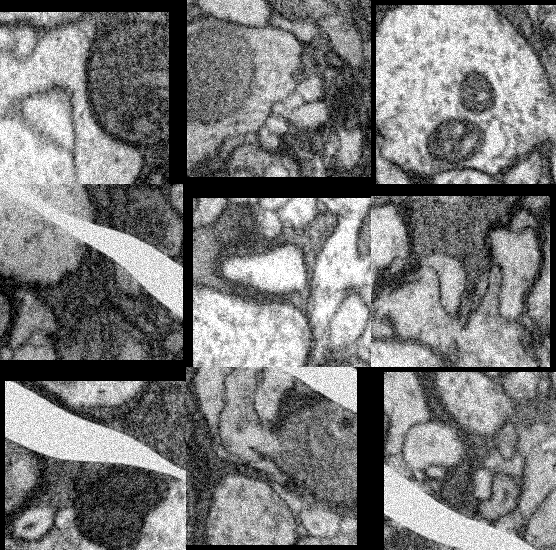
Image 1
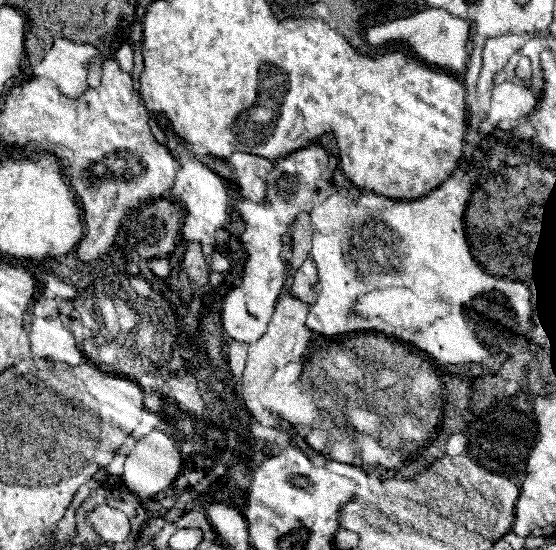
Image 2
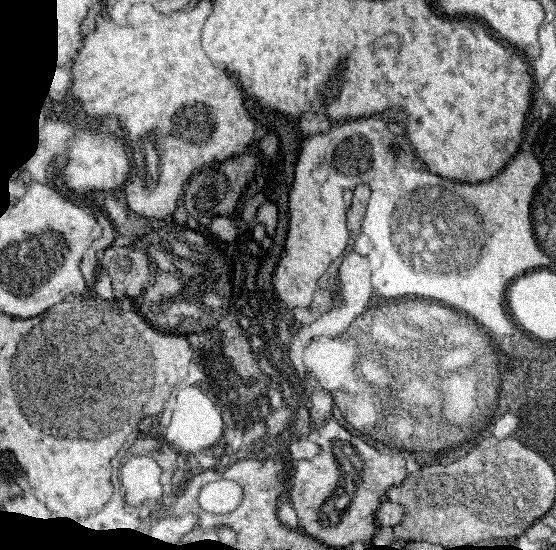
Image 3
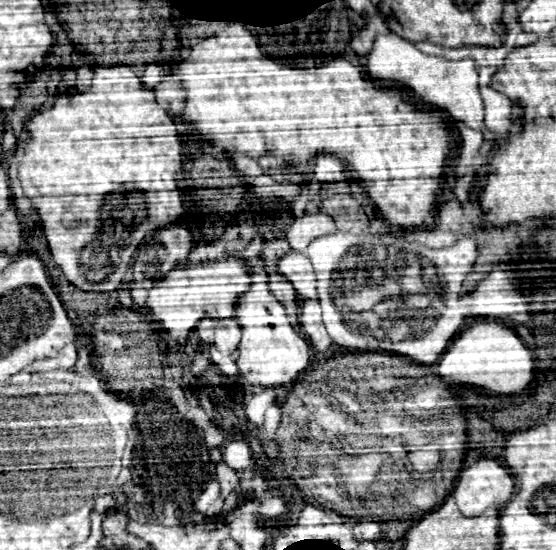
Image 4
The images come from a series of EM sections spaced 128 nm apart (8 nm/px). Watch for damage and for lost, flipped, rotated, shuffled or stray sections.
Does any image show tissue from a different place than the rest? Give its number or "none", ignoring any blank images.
none

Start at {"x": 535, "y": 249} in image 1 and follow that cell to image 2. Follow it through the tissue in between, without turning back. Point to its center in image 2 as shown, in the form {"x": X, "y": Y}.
{"x": 125, "y": 55}

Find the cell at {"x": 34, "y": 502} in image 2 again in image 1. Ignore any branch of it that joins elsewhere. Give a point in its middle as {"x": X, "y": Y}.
{"x": 206, "y": 80}

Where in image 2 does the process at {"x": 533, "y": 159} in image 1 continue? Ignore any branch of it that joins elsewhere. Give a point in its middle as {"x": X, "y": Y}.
{"x": 301, "y": 182}

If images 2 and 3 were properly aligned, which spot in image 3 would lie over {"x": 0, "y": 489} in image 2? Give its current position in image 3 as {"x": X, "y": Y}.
{"x": 39, "y": 433}

